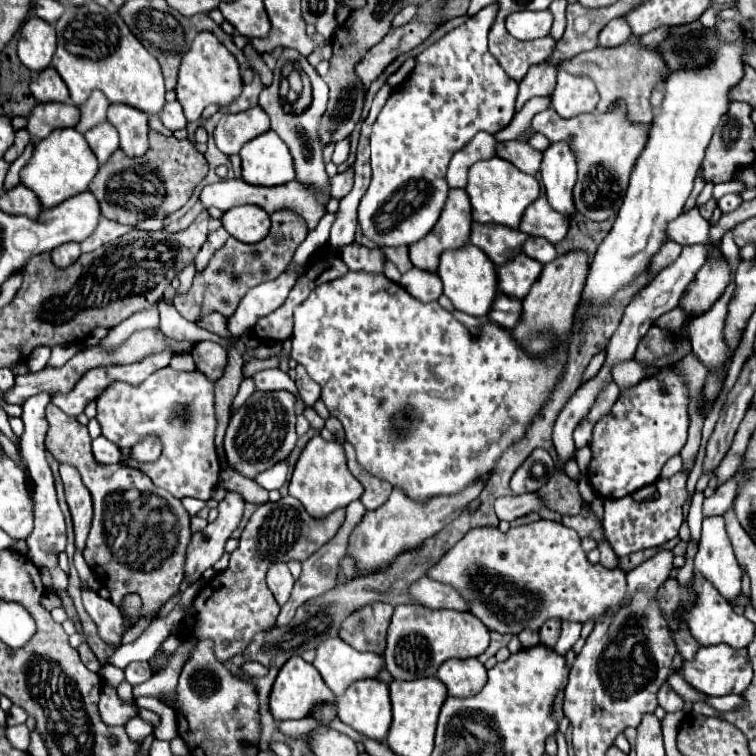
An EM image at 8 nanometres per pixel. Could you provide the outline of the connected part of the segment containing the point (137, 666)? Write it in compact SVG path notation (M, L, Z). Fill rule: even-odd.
M132 662L126 666L126 680L136 686L140 682L146 682L150 676L152 676L152 670L150 670L150 664L148 662Z

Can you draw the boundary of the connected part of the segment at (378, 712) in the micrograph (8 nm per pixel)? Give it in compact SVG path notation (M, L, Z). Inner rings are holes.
M372 678L354 682L344 696L336 700L338 718L356 732L384 742L392 726L392 704L388 684Z

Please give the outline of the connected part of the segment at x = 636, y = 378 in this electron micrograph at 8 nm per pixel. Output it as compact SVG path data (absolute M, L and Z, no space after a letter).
M634 360L622 362L622 364L616 364L612 368L612 378L618 384L618 388L624 390L624 388L630 388L630 386L638 384L640 380L644 380L646 378L646 368L638 362L634 362Z

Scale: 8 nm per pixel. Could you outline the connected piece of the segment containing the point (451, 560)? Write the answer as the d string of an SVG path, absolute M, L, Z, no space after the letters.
M540 520L510 528L502 532L496 526L478 526L472 528L460 542L450 548L438 564L430 566L426 572L428 578L452 586L468 604L468 610L484 622L488 630L496 630L500 634L516 636L522 630L540 630L546 620L570 620L578 624L586 624L588 620L600 622L608 614L614 614L618 606L622 606L626 598L626 574L624 570L606 568L600 562L592 564L586 558L586 552L580 546L580 536L576 530L554 522L554 520Z

